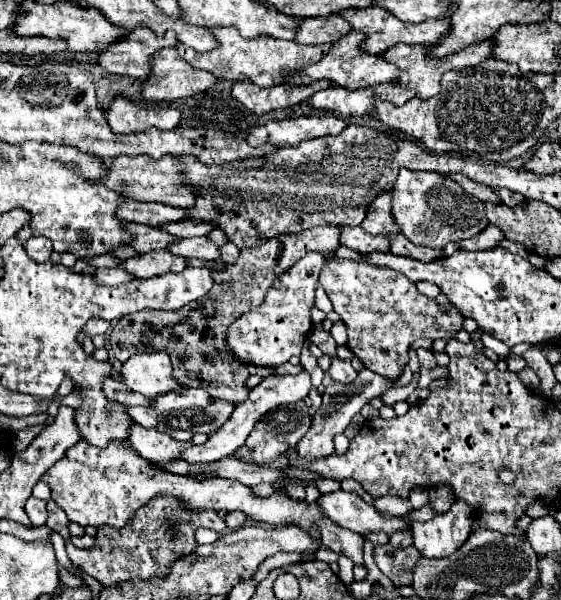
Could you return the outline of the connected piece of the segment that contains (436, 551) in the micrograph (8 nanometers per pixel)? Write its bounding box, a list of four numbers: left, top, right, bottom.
[412,500,472,558]

